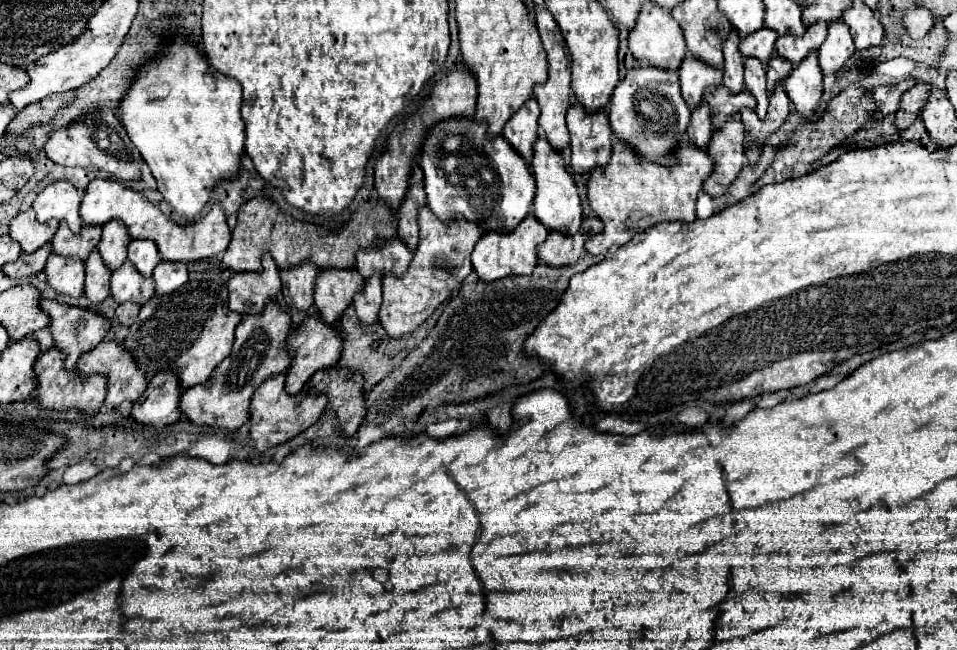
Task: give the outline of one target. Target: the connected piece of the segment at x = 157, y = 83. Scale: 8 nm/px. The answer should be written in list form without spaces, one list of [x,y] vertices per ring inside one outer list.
[[[177,39],[155,63],[139,67],[119,113],[129,139],[151,169],[159,193],[185,217],[197,217],[209,201],[211,187],[237,173],[245,147],[245,127],[237,113],[241,87],[235,79],[209,69],[197,47]]]

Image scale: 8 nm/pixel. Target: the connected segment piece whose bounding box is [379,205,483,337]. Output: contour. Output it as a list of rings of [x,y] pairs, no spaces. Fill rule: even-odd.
[[[427,205],[419,209],[419,243],[413,259],[403,277],[383,277],[383,303],[379,311],[379,323],[391,337],[401,337],[415,331],[449,295],[453,295],[463,277],[473,271],[471,253],[483,231],[475,223],[443,223]]]

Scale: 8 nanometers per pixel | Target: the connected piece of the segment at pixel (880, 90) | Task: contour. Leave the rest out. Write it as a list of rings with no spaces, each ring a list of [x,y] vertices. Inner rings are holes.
[[[907,79],[907,81],[903,81],[903,83],[893,85],[893,87],[885,87],[885,85],[875,87],[875,89],[871,91],[871,95],[873,95],[873,101],[879,103],[877,113],[879,113],[881,117],[885,117],[885,115],[889,115],[889,113],[895,113],[895,111],[899,109],[899,97],[901,97],[907,89],[911,89],[913,85],[915,85],[915,81],[913,81],[913,79]]]

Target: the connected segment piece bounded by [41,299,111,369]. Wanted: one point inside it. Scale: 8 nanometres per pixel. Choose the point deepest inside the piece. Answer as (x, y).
(76, 331)

